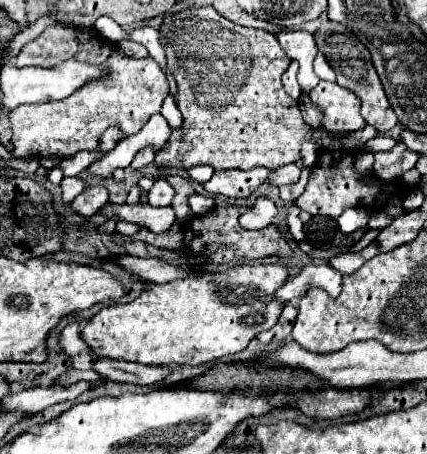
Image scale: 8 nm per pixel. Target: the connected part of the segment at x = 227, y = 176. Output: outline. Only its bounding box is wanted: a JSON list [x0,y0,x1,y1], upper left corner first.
[202,169,268,199]

